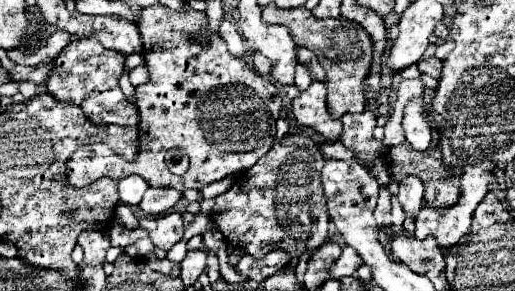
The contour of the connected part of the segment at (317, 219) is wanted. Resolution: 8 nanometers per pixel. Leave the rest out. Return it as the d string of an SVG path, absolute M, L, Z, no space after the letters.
M286 135L280 145L274 143L272 149L262 159L258 159L254 167L244 171L226 193L216 197L216 205L210 213L216 229L232 247L238 247L240 253L248 253L256 259L262 259L274 249L282 249L290 257L302 257L304 253L312 255L330 237L330 215L326 213L326 199L320 185L320 171L324 163L324 155L310 137Z

